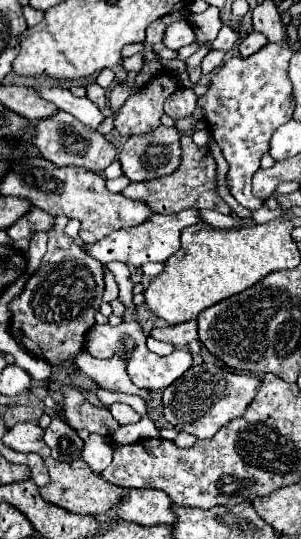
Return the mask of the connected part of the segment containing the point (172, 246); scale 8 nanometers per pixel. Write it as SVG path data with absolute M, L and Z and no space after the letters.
M192 208L186 212L178 212L178 214L168 214L168 216L156 214L156 216L148 218L144 224L120 228L120 230L112 232L110 236L98 240L96 244L84 244L82 248L86 250L86 254L90 254L92 258L96 258L102 264L108 264L112 260L120 260L120 262L134 264L134 266L142 266L146 262L166 262L168 256L172 256L180 248L182 228L186 228L190 224L198 224L198 222L202 222L202 220L198 218L198 212Z

